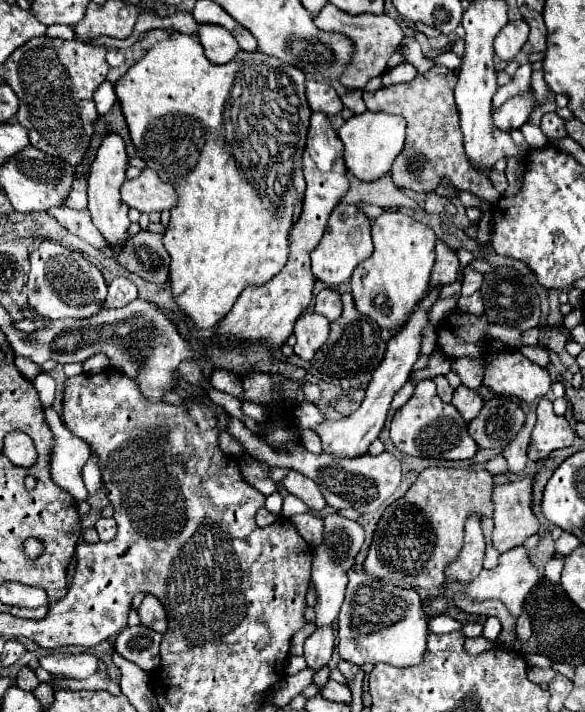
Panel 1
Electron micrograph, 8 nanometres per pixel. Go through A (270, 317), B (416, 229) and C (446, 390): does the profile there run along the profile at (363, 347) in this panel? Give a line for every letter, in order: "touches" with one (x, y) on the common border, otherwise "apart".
A: apart
B: touches (367, 316)
C: apart

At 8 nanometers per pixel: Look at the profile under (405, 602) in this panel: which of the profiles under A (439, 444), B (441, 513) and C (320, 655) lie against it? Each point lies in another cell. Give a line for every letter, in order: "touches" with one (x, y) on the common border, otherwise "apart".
A: apart
B: touches (387, 580)
C: touches (335, 637)

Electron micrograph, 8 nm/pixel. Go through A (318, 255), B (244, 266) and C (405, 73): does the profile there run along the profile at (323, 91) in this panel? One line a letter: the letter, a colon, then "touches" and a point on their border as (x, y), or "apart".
A: apart
B: touches (306, 98)
C: apart

